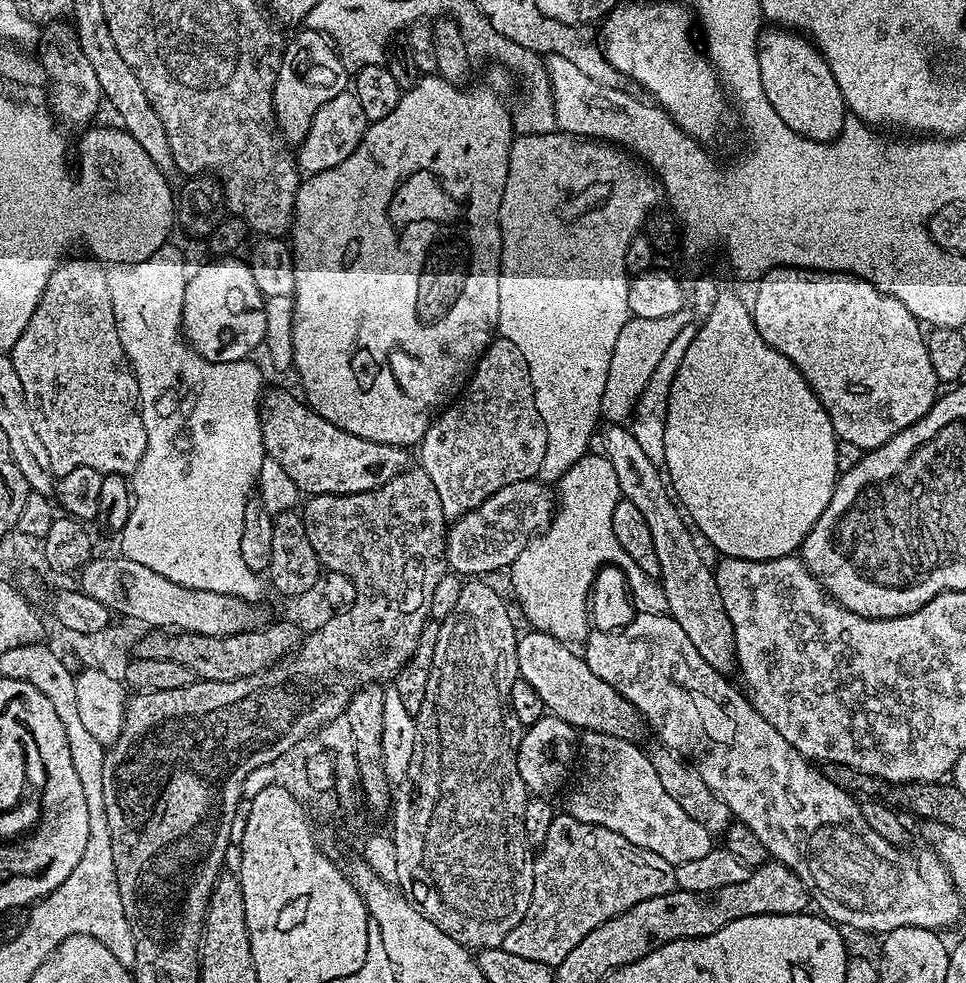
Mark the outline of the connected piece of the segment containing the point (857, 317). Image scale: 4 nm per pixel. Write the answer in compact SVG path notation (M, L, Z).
M771 268L765 276L760 277L755 288L756 297L750 300L750 307L754 322L758 326L758 334L762 334L762 338L766 338L768 345L778 350L778 354L790 358L790 362L794 362L802 378L806 378L810 390L814 390L814 394L828 412L830 422L836 431L837 441L845 440L865 450L877 448L890 442L894 434L918 422L918 418L922 418L928 413L930 406L934 406L934 402L938 399L938 391L936 392L938 381L934 374L934 366L930 366L926 332L920 321L914 318L914 314L910 314L910 310L906 310L906 306L898 302L898 298L890 298L890 294L882 294L882 290L878 290L873 284L857 276L845 276L842 272L817 272L810 268Z

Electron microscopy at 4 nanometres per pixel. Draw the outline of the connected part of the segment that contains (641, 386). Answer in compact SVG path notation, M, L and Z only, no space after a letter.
M687 311L670 318L630 318L614 342L614 358L610 358L610 371L606 373L605 393L602 394L600 415L608 424L624 424L633 419L639 396L653 377L658 362L678 336L684 324L689 323Z

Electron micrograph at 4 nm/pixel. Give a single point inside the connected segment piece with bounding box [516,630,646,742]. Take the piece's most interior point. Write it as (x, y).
(569, 690)

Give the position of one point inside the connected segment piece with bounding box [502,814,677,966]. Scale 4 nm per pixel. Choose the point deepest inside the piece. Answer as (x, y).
(614, 874)

